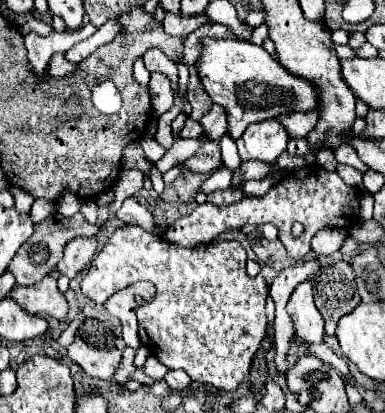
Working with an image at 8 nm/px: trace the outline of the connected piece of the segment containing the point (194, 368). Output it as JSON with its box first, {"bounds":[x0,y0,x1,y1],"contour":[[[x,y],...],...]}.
{"bounds":[81,225,269,389],"contour":[[[137,225],[119,227],[107,241],[107,245],[91,261],[89,271],[83,275],[81,291],[95,303],[105,303],[115,291],[129,287],[133,281],[151,281],[157,289],[151,301],[139,299],[137,321],[141,343],[169,369],[183,369],[193,381],[213,385],[217,389],[235,389],[237,381],[243,381],[249,373],[251,361],[259,349],[259,343],[267,335],[265,301],[269,295],[263,275],[249,277],[245,271],[245,249],[237,241],[197,245],[185,249],[181,245],[167,243],[165,239],[137,229]]]}

